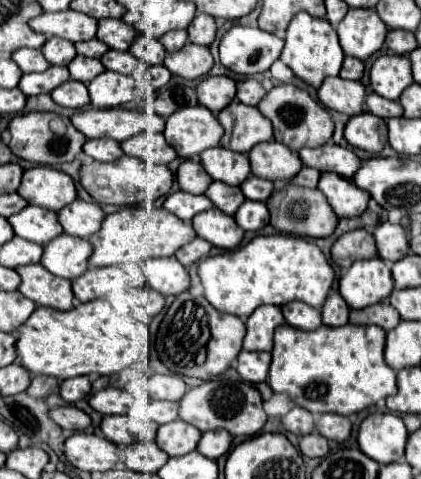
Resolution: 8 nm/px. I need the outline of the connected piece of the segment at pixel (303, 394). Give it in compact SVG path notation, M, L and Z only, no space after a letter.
M282 324L274 332L268 384L274 392L288 394L296 406L312 414L334 412L350 416L398 392L396 372L384 362L384 344L386 332L378 326L320 326L318 330L304 332Z

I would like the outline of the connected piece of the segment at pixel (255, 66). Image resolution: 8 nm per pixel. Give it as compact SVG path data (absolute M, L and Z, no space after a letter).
M250 26L230 28L220 42L220 62L238 74L266 72L278 60L284 40L276 34Z

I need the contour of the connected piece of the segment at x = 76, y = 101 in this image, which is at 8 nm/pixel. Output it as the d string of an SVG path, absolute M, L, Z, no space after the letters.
M68 80L66 84L52 90L52 100L64 108L82 108L90 104L88 88L82 82Z

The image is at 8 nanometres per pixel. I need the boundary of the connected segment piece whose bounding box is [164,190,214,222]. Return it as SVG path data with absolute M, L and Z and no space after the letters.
M174 192L166 198L164 202L164 208L172 214L176 214L180 220L184 222L192 222L192 218L198 214L198 212L204 212L208 208L212 208L214 204L206 198L206 196L194 196L194 194L188 194L188 192Z

